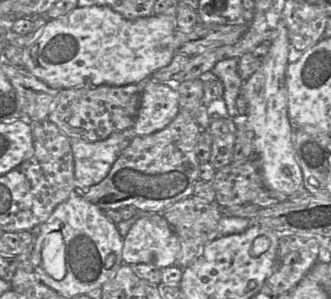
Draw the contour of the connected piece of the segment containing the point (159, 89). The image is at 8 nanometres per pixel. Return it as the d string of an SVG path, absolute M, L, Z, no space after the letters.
M149 80L133 126L137 136L147 136L167 127L180 112L179 96L172 82Z

